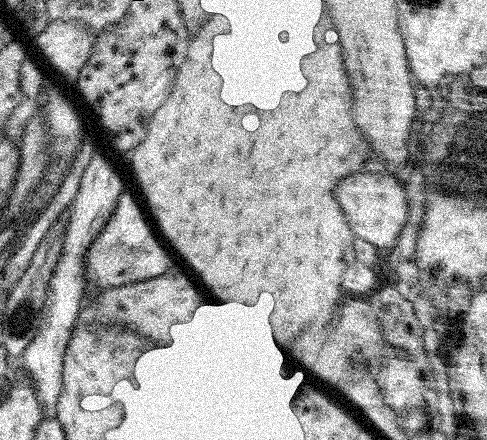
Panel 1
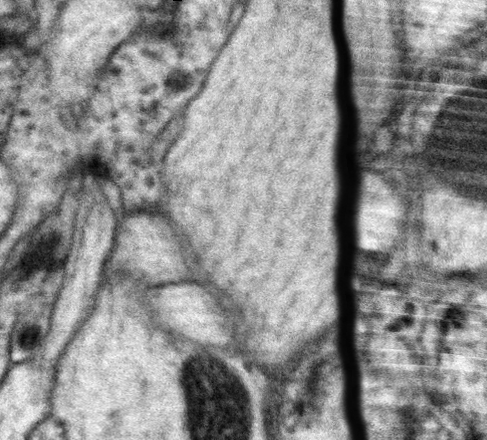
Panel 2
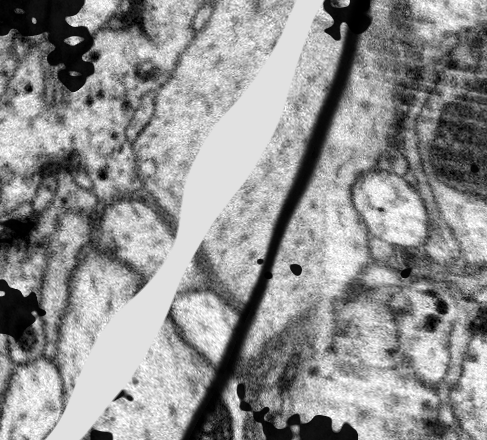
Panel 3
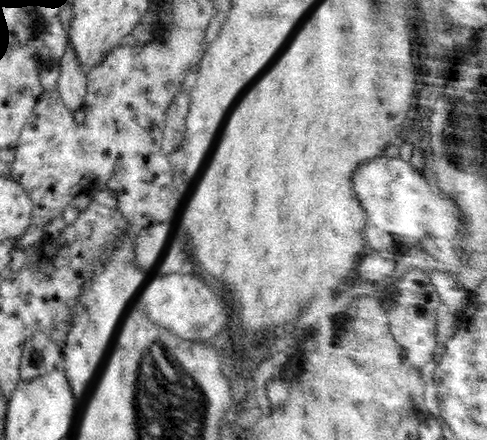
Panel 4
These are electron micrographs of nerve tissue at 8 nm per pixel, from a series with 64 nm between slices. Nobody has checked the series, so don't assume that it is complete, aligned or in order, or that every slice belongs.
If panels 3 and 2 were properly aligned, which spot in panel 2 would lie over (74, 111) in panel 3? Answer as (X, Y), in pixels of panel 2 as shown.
(97, 120)

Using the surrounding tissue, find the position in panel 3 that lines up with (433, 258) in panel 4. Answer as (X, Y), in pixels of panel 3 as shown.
(444, 270)

